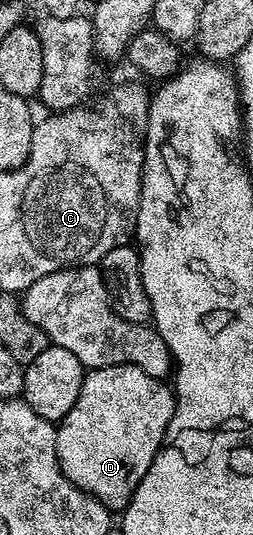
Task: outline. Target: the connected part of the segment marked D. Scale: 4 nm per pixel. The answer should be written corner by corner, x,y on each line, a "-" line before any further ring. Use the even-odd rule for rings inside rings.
121,363
87,370
76,405
68,409
56,427
60,469
68,481
100,500
111,512
122,512
153,465
173,412
173,390
163,380
148,377
136,365

